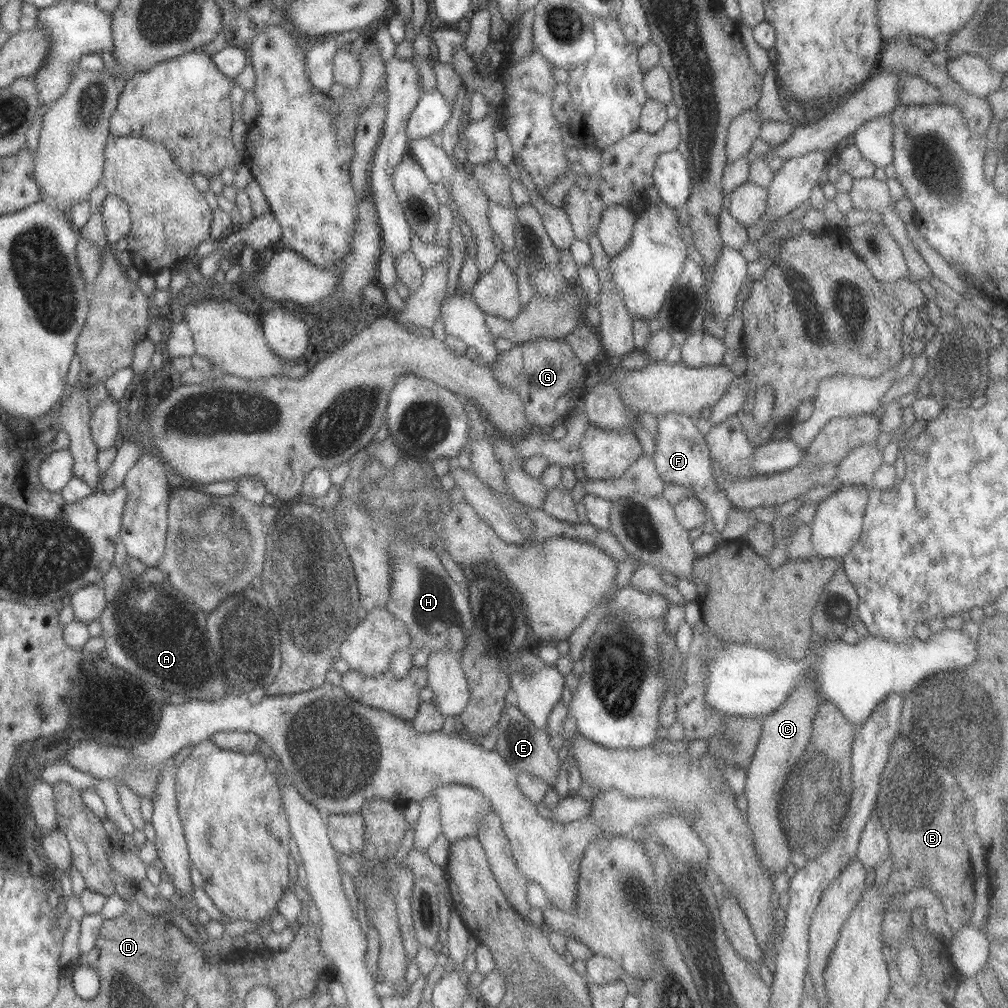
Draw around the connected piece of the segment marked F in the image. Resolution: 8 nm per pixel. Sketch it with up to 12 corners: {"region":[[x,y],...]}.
{"region":[[656,417],[652,462],[665,485],[693,492],[715,534],[731,503],[694,419]]}

